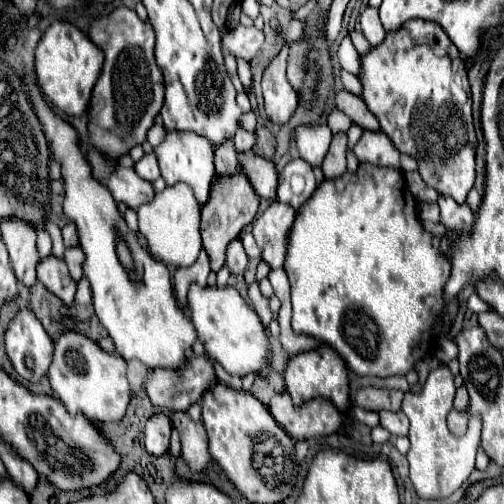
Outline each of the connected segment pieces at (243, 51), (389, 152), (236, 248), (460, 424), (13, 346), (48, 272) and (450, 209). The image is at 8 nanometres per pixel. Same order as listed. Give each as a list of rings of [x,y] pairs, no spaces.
[[[237,24],[233,28],[221,30],[221,46],[229,50],[235,58],[243,58],[249,62],[263,46],[263,32]]]
[[[363,132],[359,142],[353,148],[359,162],[371,162],[377,166],[391,166],[395,170],[401,170],[399,164],[399,150],[395,150],[393,142],[387,138],[387,134],[379,132]]]
[[[233,240],[231,244],[229,244],[229,248],[227,248],[227,266],[229,266],[229,270],[231,270],[231,274],[241,274],[243,270],[245,270],[245,266],[247,266],[247,254],[245,254],[245,250],[243,250],[243,244],[241,244],[241,240]]]
[[[453,410],[451,416],[449,416],[449,426],[451,426],[451,430],[453,430],[455,434],[463,432],[463,428],[465,428],[465,412]]]
[[[25,308],[7,328],[5,350],[17,374],[37,384],[49,370],[53,358],[53,340],[47,336],[35,314]]]
[[[49,256],[49,258],[41,260],[39,266],[37,266],[37,278],[57,298],[61,298],[67,304],[73,302],[73,296],[75,296],[75,290],[77,290],[77,282],[69,276],[65,260],[59,260],[55,256]]]
[[[439,196],[439,210],[441,210],[441,224],[451,234],[471,234],[475,214],[467,204],[457,204],[451,196]]]

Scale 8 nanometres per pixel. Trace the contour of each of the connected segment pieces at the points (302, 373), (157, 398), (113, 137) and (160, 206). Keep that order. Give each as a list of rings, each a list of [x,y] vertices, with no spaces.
[[[321,344],[315,350],[309,352],[301,352],[297,356],[293,356],[285,368],[285,388],[293,398],[293,404],[303,404],[309,402],[313,398],[327,398],[335,404],[335,408],[341,414],[347,414],[351,398],[349,398],[349,378],[347,378],[347,366],[343,362],[343,358],[339,358],[339,354],[331,348]]]
[[[201,354],[201,356],[193,356],[191,360],[187,360],[187,366],[183,366],[183,370],[179,370],[179,374],[175,374],[175,370],[167,370],[167,368],[149,370],[143,386],[145,386],[145,392],[153,406],[161,406],[161,408],[175,412],[175,410],[187,410],[193,402],[201,400],[205,390],[209,390],[215,384],[217,384],[217,376],[215,376],[213,364],[207,354]]]
[[[119,6],[113,14],[103,16],[103,18],[95,18],[89,24],[89,36],[105,54],[103,70],[101,70],[101,76],[99,76],[95,88],[93,88],[93,96],[91,96],[89,110],[87,110],[89,142],[107,160],[117,160],[123,154],[129,154],[129,150],[133,146],[145,142],[147,130],[153,126],[153,122],[155,122],[155,118],[157,118],[157,114],[159,114],[159,110],[163,106],[163,90],[165,90],[165,86],[163,86],[161,70],[159,70],[159,66],[155,62],[155,56],[153,56],[155,34],[153,34],[153,26],[149,22],[139,20],[135,10],[131,10],[127,6]]]
[[[185,182],[165,186],[155,198],[137,210],[139,218],[139,232],[149,242],[149,252],[153,258],[171,264],[175,268],[179,266],[191,266],[201,250],[201,234],[199,234],[199,204],[195,196],[191,194],[191,186]]]

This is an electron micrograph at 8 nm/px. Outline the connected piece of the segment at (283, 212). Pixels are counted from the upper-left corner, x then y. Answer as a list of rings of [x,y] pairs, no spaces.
[[[279,200],[253,222],[253,236],[263,250],[263,260],[271,268],[281,268],[287,252],[287,236],[295,222],[295,210]]]

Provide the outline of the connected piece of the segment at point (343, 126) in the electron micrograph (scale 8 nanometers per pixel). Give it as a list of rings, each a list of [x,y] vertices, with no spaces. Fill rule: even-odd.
[[[333,110],[333,112],[329,114],[329,118],[327,118],[327,126],[331,128],[333,134],[337,134],[337,132],[347,132],[351,124],[353,124],[351,118],[345,116],[345,114],[339,112],[339,110]]]

